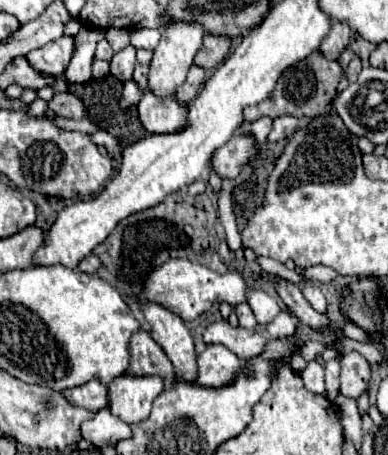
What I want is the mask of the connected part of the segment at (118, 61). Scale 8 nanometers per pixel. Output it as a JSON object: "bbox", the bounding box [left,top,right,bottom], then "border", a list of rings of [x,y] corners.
{"bbox":[111,46,135,80],"border":[[[127,46],[125,50],[121,50],[113,56],[111,70],[121,72],[121,80],[131,80],[133,78],[133,66],[135,66],[135,48],[133,46]]]}

